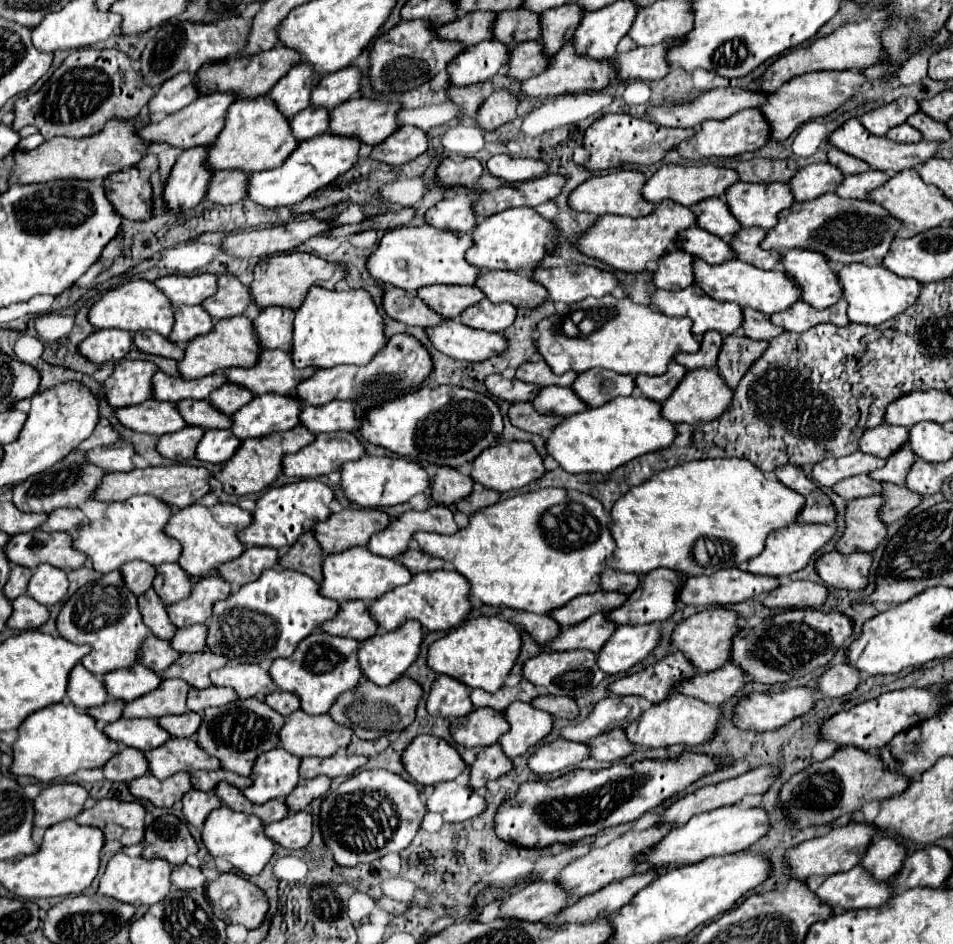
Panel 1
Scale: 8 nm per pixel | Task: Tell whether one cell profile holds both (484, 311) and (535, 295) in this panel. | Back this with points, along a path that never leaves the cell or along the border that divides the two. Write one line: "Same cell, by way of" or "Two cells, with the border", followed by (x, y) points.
Two cells, with the border (486, 299), (490, 300), (491, 302), (494, 302), (495, 304), (511, 303), (514, 304), (514, 307), (517, 307), (518, 309)

